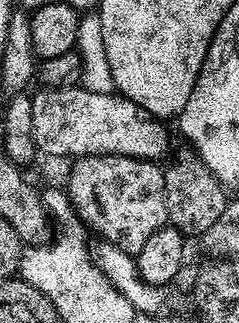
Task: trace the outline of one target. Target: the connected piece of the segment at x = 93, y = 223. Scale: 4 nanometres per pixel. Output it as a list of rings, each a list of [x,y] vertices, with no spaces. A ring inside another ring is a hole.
[[[80,156],[74,161],[65,191],[70,207],[75,207],[76,214],[99,238],[132,254],[138,254],[153,230],[161,230],[168,223],[163,168],[153,160],[138,160],[128,156]],[[113,166],[117,166],[117,186],[113,178]],[[115,188],[121,194],[117,194],[113,200]],[[109,204],[117,204],[121,206],[121,210],[109,210],[109,216],[103,216],[101,208]],[[103,218],[113,218],[109,220],[109,226],[117,226],[117,230],[109,230]]]

